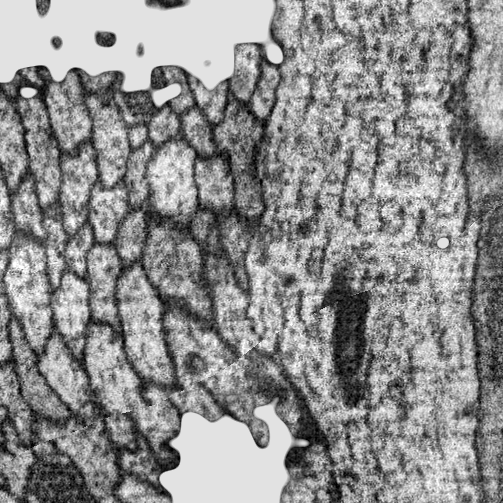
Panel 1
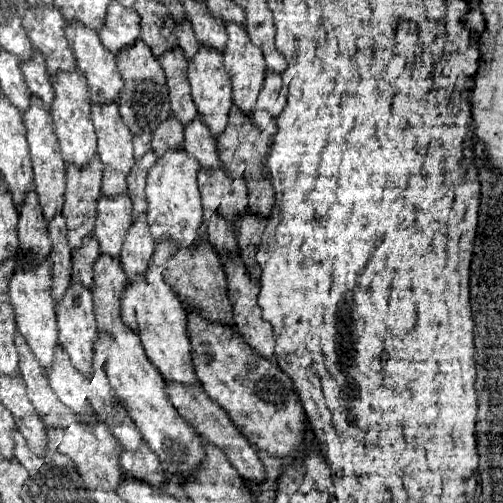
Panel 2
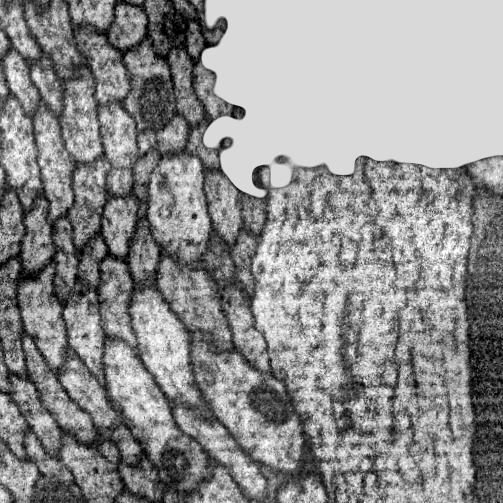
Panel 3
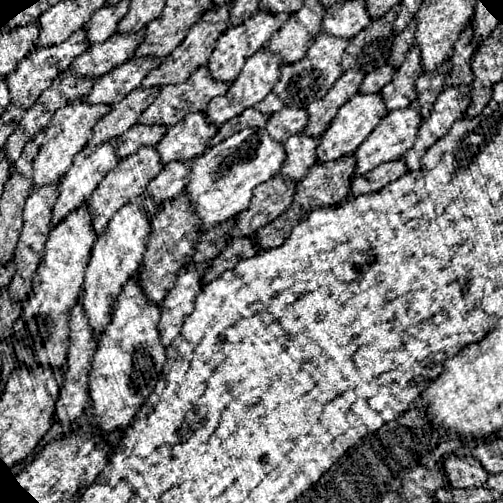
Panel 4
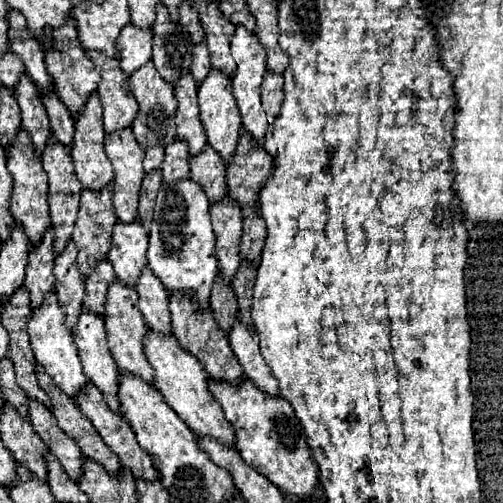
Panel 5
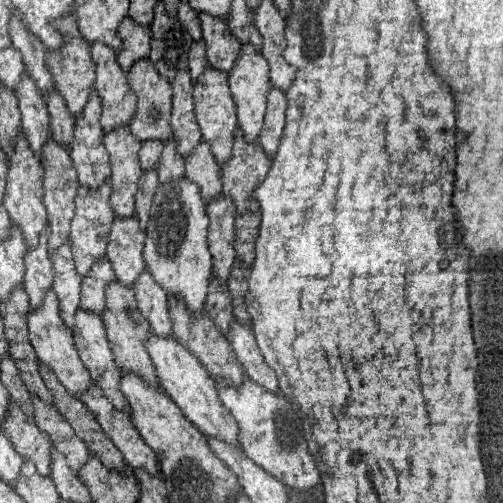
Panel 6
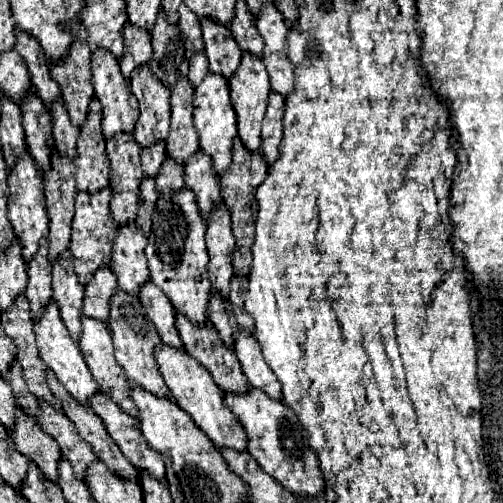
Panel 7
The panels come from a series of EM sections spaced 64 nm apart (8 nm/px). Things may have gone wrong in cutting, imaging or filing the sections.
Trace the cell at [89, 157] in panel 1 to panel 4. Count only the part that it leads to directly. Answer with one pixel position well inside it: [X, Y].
[175, 102]

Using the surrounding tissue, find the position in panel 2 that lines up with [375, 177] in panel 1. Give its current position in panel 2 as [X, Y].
[388, 165]

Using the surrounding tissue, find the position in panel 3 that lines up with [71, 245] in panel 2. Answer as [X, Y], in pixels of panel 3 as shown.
[76, 237]

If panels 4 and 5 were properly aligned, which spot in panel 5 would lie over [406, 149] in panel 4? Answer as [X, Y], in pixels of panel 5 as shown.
[264, 57]

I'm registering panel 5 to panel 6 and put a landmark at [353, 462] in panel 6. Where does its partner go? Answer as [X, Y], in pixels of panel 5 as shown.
[357, 472]

